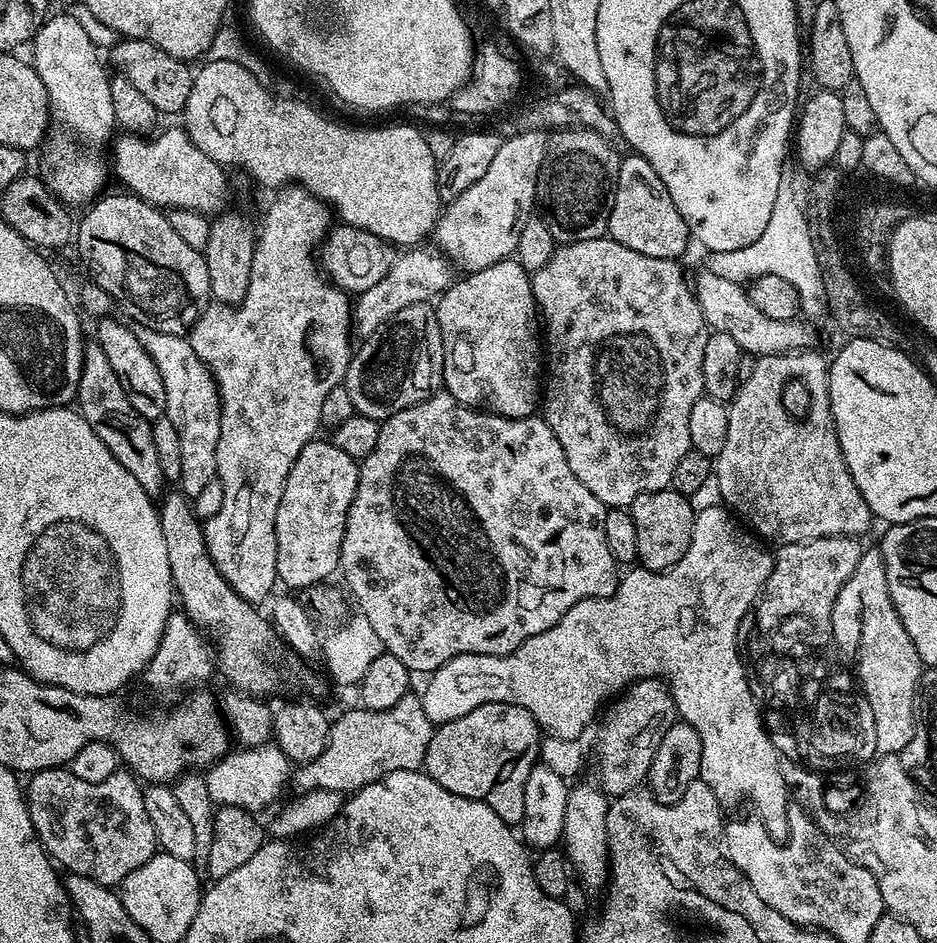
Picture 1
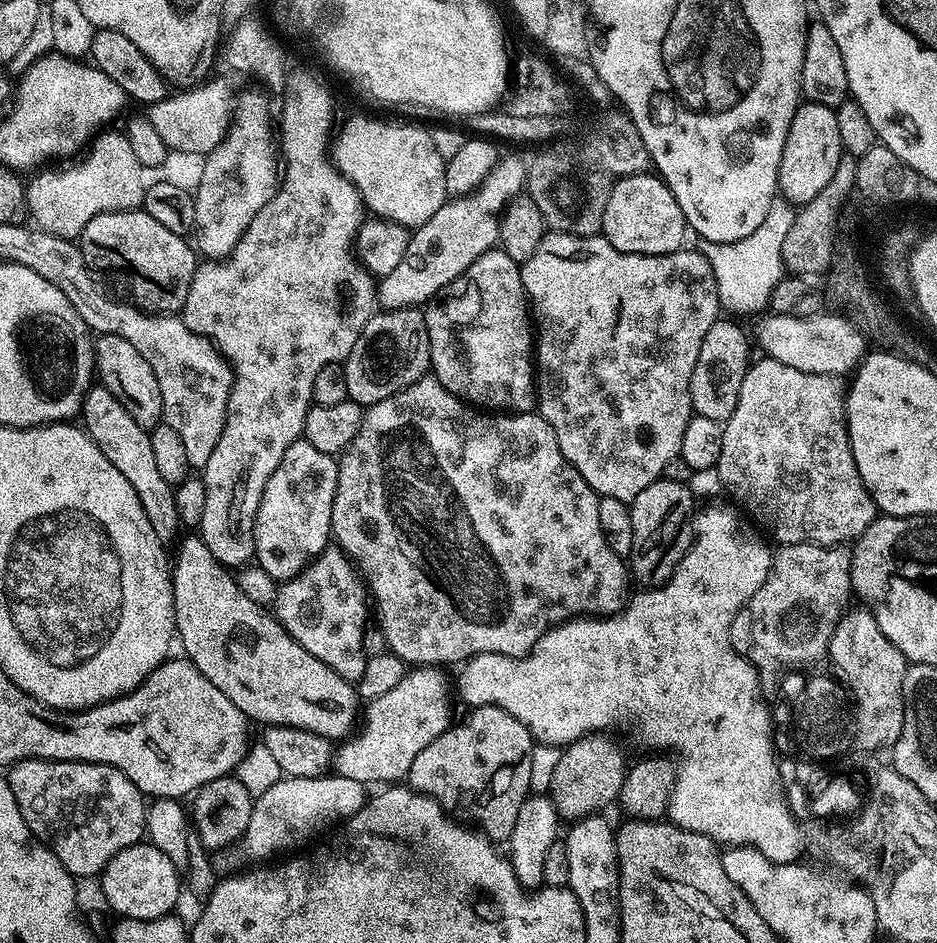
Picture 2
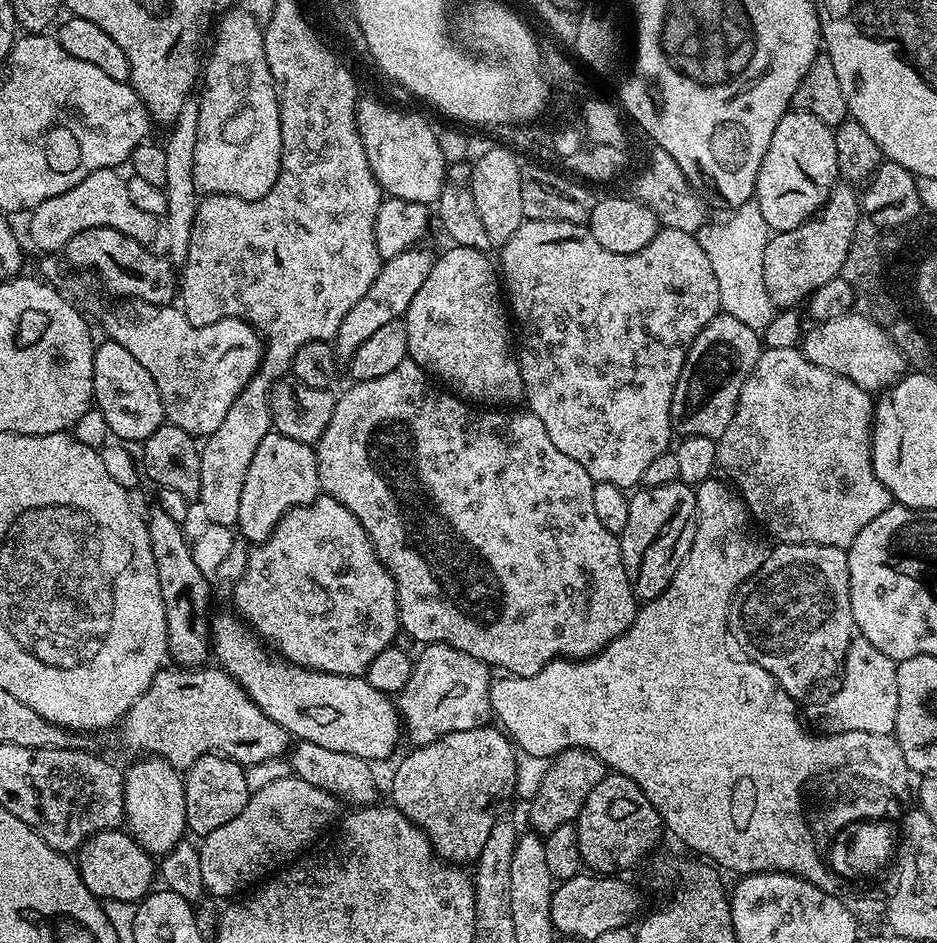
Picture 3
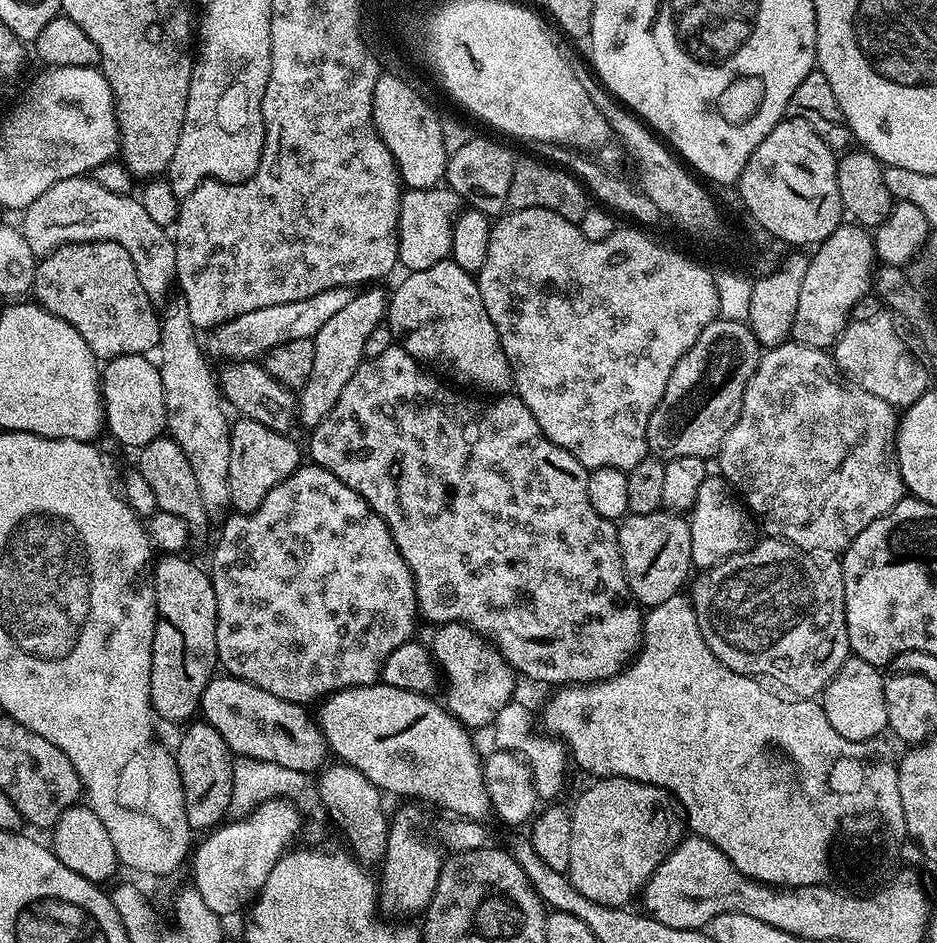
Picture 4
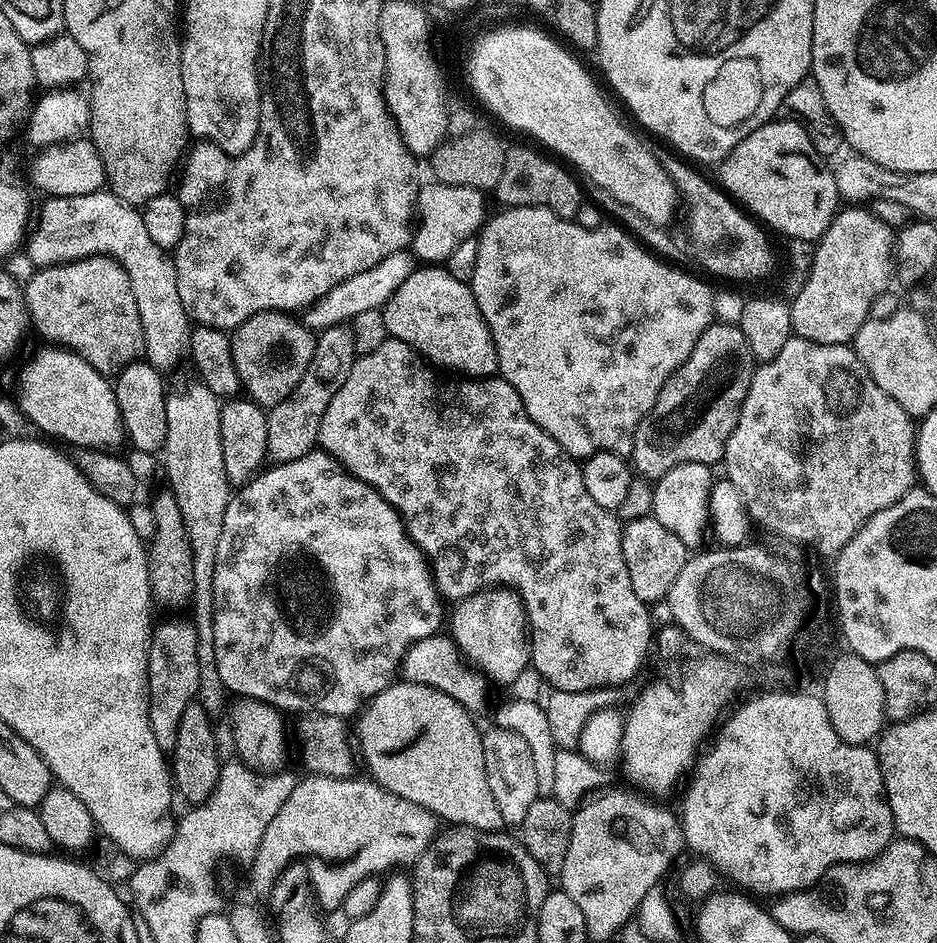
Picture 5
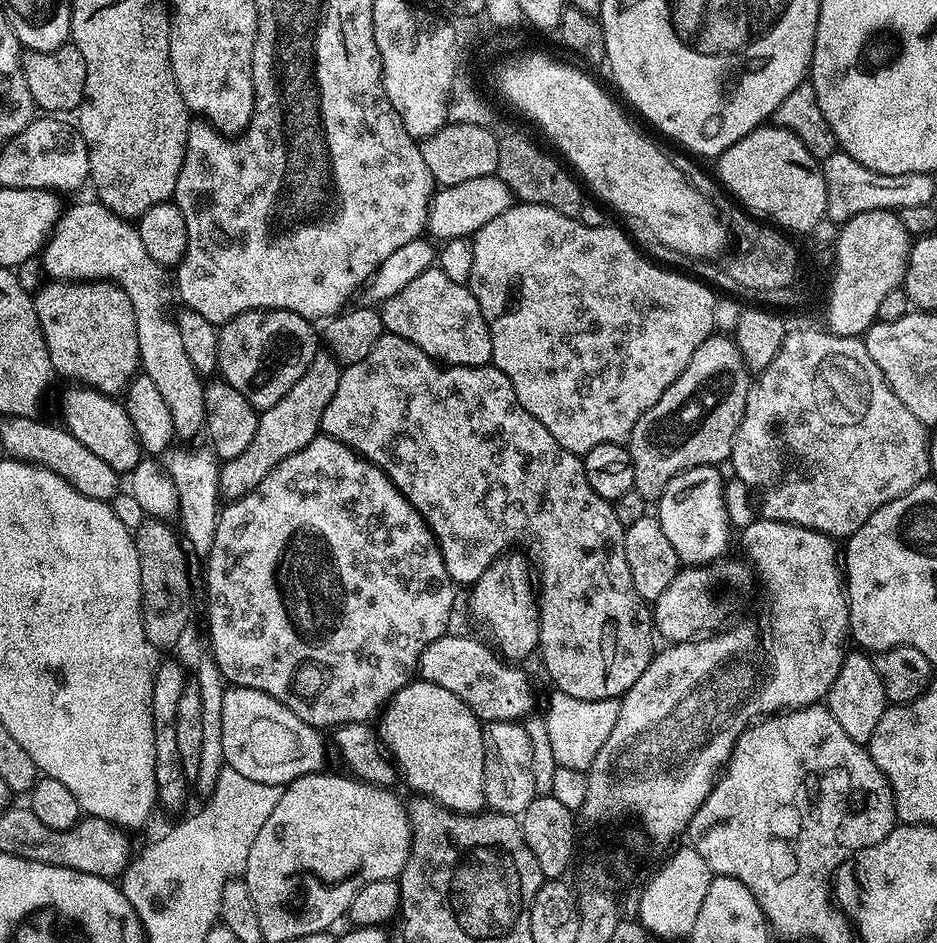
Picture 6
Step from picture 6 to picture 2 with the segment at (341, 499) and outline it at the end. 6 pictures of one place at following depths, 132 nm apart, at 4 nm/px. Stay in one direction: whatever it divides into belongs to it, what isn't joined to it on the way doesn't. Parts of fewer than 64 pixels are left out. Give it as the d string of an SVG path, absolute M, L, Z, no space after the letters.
M336 546L326 547L292 580L283 581L277 587L274 601L274 615L290 638L349 682L358 682L362 670L366 670L369 658L365 649L365 633L370 628L368 612L370 616L370 593L364 578L347 553Z

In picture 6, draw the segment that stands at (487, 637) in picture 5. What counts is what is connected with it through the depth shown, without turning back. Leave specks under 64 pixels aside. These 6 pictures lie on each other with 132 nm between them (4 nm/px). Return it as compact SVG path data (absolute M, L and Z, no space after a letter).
M509 551L501 554L492 561L492 564L470 588L470 608L477 612L482 619L488 623L492 636L496 639L495 647L509 661L524 662L528 655L535 653L540 646L540 605L538 603L538 592L534 587L534 572L528 569L528 560L520 552Z

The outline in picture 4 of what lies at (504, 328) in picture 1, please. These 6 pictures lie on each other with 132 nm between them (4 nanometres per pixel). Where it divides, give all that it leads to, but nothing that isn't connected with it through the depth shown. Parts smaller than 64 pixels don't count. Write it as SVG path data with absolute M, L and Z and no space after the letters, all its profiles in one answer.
M449 258L439 260L434 266L430 266L430 270L408 272L405 277L396 289L391 289L386 317L387 327L392 329L399 347L405 348L421 365L447 378L453 385L461 384L456 385L461 389L477 388L480 391L477 393L487 394L492 398L511 393L514 388L512 367L502 350L502 342L494 330L494 322L490 322L490 314L486 314L480 287L476 285L476 276L462 270L462 266L458 266Z

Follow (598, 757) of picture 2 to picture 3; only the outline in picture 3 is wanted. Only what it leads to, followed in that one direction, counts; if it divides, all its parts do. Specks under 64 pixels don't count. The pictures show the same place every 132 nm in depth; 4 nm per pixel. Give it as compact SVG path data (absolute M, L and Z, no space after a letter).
M568 748L564 752L557 752L549 769L546 770L538 792L527 805L529 806L528 820L532 823L531 831L537 834L547 834L556 830L558 826L566 826L576 821L586 802L586 794L590 794L590 790L594 790L594 786L602 782L605 774L604 763L585 748Z

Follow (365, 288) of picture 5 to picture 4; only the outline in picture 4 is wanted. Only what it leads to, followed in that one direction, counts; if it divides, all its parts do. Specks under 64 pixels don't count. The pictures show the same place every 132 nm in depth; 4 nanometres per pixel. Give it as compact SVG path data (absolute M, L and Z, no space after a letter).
M351 287L331 288L298 302L282 302L278 306L262 306L258 310L250 310L250 314L236 316L220 325L206 340L206 352L209 357L221 356L229 362L252 362L275 353L283 344L292 344L295 340L311 341L326 326L329 318L334 318L354 292Z

